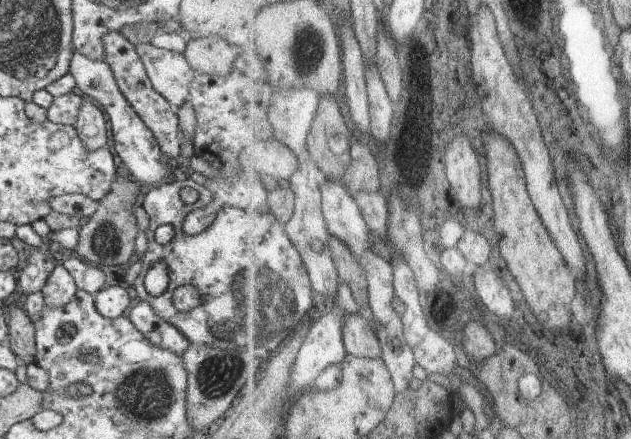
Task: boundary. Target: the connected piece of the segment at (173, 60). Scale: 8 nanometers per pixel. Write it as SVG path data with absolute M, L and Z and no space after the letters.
M154 44L136 46L154 90L176 109L188 100L196 72L185 56Z

